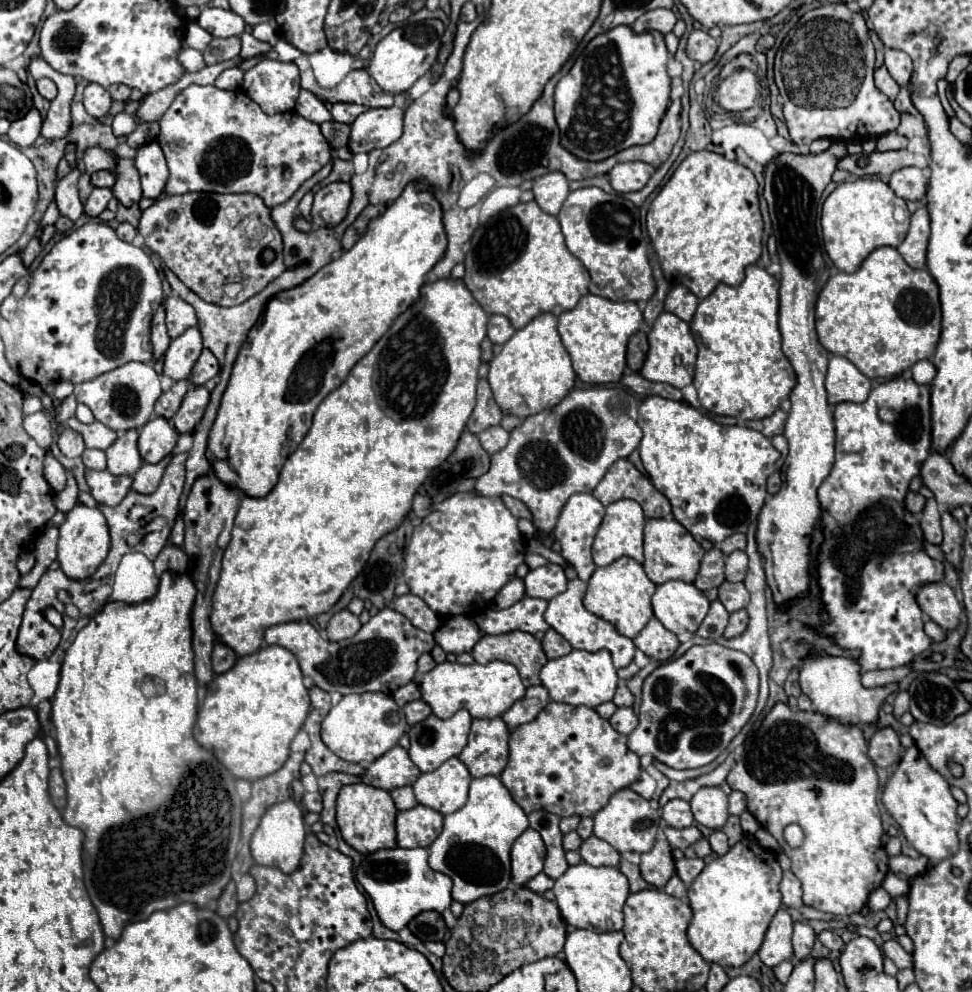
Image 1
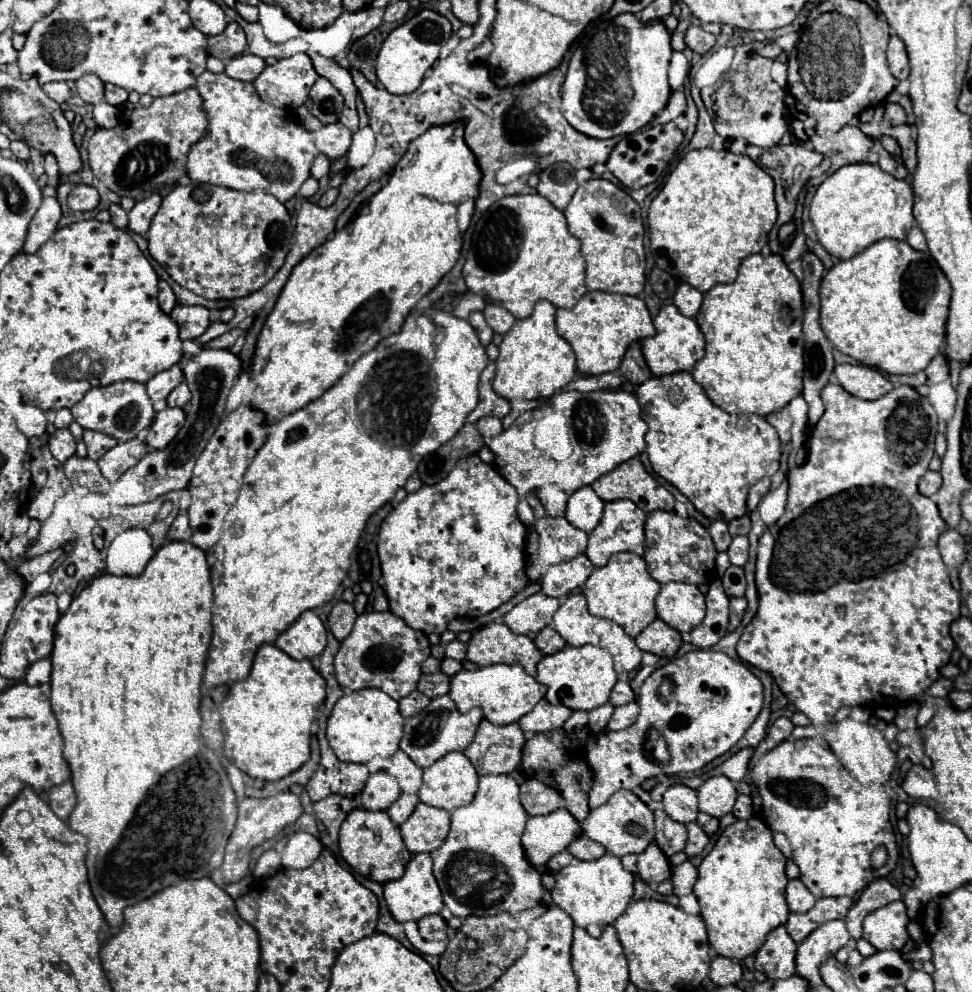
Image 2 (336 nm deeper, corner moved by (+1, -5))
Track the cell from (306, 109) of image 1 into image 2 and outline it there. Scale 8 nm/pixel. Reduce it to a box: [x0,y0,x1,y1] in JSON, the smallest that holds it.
[308,78,344,124]

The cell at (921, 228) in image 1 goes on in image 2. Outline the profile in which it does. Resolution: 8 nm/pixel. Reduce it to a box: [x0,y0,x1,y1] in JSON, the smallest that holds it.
[906,226,926,252]

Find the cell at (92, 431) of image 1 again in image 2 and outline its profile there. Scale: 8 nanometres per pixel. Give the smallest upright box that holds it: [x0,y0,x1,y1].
[82,430,118,460]

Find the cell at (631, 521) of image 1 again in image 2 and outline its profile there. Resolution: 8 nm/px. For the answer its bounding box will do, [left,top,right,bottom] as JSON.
[586,500,646,566]

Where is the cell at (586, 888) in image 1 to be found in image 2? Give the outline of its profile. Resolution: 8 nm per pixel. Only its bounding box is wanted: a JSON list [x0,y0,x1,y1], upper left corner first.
[552,854,634,936]

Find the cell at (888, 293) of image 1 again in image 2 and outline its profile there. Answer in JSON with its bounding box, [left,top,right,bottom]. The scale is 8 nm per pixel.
[820,238,948,374]

